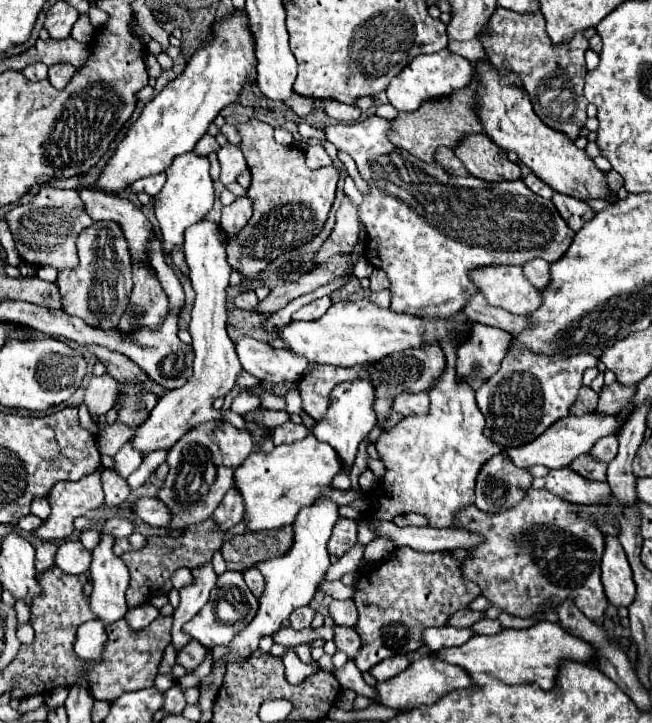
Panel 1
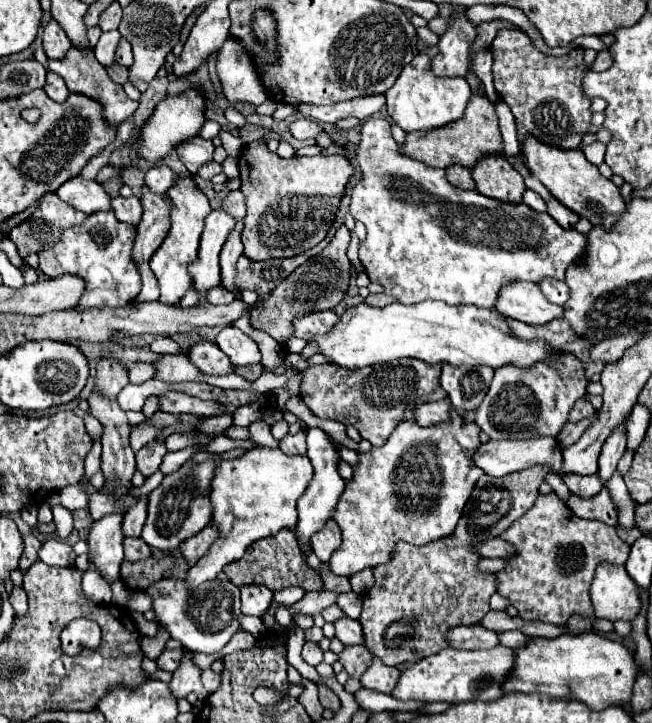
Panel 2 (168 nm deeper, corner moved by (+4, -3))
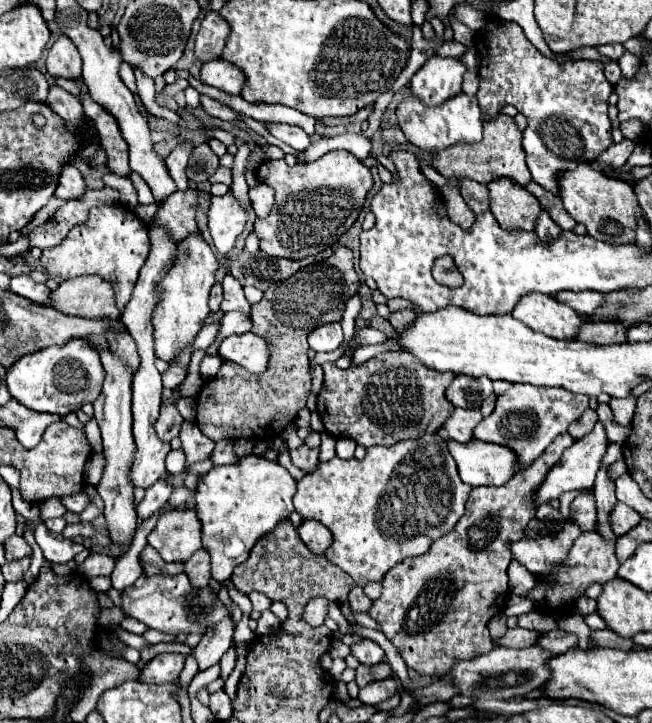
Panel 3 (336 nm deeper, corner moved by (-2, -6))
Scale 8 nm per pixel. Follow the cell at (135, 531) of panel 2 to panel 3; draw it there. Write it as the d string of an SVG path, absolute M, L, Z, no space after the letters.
M164 474L154 486L150 486L148 490L146 490L146 496L144 496L144 500L140 502L140 506L138 506L138 518L140 520L146 520L146 518L150 518L158 508L162 508L166 502L168 502L168 498L170 498L170 494L172 494L172 486L170 486L170 482L168 482L168 476L170 474Z

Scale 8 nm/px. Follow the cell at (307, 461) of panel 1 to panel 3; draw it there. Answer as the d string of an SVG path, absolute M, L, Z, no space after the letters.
M254 454L230 466L214 466L206 476L198 478L194 510L202 524L202 548L210 554L212 578L216 582L228 580L232 570L246 560L252 546L290 516L294 492L296 480L286 468Z

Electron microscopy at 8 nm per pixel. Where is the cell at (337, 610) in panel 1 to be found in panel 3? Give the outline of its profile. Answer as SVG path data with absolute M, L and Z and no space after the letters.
M362 640L352 646L352 654L360 660L364 666L374 666L384 662L384 650L374 640Z

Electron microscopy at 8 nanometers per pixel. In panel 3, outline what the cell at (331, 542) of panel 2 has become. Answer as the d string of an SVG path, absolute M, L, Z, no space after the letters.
M304 520L298 526L298 536L300 540L314 552L314 554L324 554L324 550L330 546L330 530L320 524L318 520Z

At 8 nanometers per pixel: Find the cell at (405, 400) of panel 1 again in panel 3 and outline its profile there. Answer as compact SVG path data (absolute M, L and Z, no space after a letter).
M456 408L454 414L450 416L450 420L446 420L442 434L456 440L456 442L468 442L472 438L474 428L478 426L478 422L482 422L482 414L480 410L462 410Z

